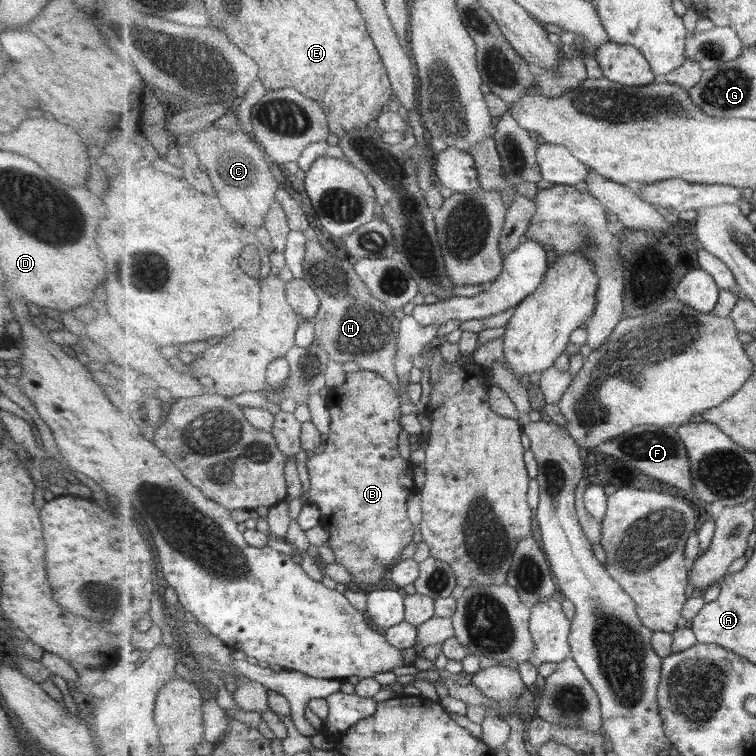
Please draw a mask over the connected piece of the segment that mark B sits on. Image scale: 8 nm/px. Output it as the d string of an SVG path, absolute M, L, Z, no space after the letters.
M360 369L357 372L349 373L347 376L346 384L341 387L333 387L329 389L327 395L327 403L329 404L329 413L332 417L331 431L326 442L326 447L322 453L314 457L309 457L307 461L307 469L310 479L310 491L309 491L309 503L316 505L321 510L321 526L325 527L331 535L329 540L329 546L335 551L335 562L343 564L351 571L353 575L353 582L357 582L360 586L366 584L375 584L376 582L383 582L386 578L391 576L391 571L399 562L399 556L403 554L402 550L405 550L409 544L413 543L415 539L415 531L417 526L413 524L413 521L408 516L408 501L414 495L413 488L415 488L415 482L413 482L413 467L411 462L407 462L407 459L399 456L399 434L401 434L401 404L403 400L399 400L395 388L389 384L384 377L381 377L379 373L370 372L364 369Z

